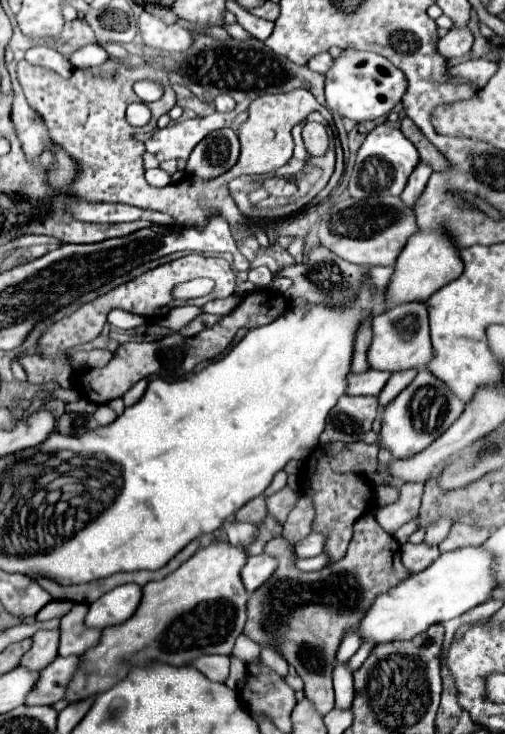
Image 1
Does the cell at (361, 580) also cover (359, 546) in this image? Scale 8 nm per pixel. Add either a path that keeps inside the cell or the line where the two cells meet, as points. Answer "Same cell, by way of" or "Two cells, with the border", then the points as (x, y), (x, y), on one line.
Same cell, by way of (360, 563)

